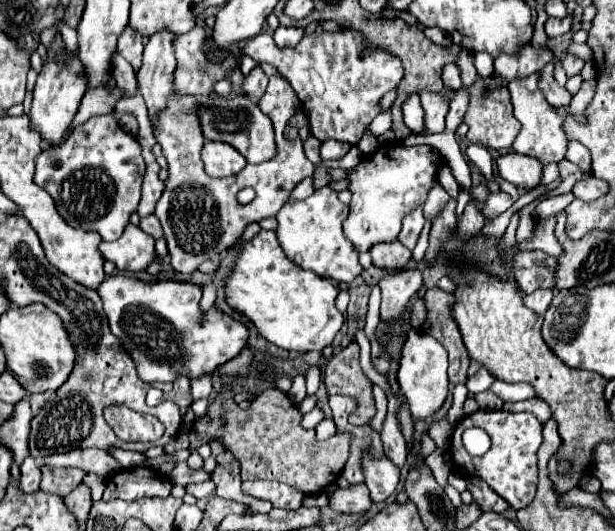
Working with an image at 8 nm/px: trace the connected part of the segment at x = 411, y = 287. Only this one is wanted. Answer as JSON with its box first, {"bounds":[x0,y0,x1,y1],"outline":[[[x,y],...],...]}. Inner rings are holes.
{"bounds":[379,271,421,321],"outline":[[[403,271],[389,273],[379,281],[381,287],[381,319],[387,321],[403,321],[407,313],[407,305],[411,305],[413,297],[421,287],[421,271]]]}

